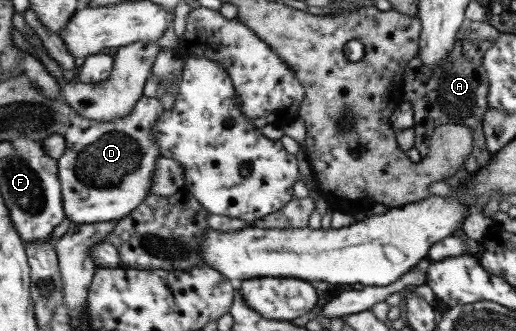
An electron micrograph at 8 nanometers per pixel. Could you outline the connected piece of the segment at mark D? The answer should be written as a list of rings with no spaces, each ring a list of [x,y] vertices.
[[[141,95],[130,110],[130,114],[112,118],[107,122],[89,120],[77,114],[71,118],[63,134],[65,143],[63,154],[56,158],[62,210],[64,217],[71,221],[71,224],[111,222],[125,218],[149,195],[152,172],[156,168],[156,160],[161,157],[152,138],[152,126],[163,109],[157,98]]]

